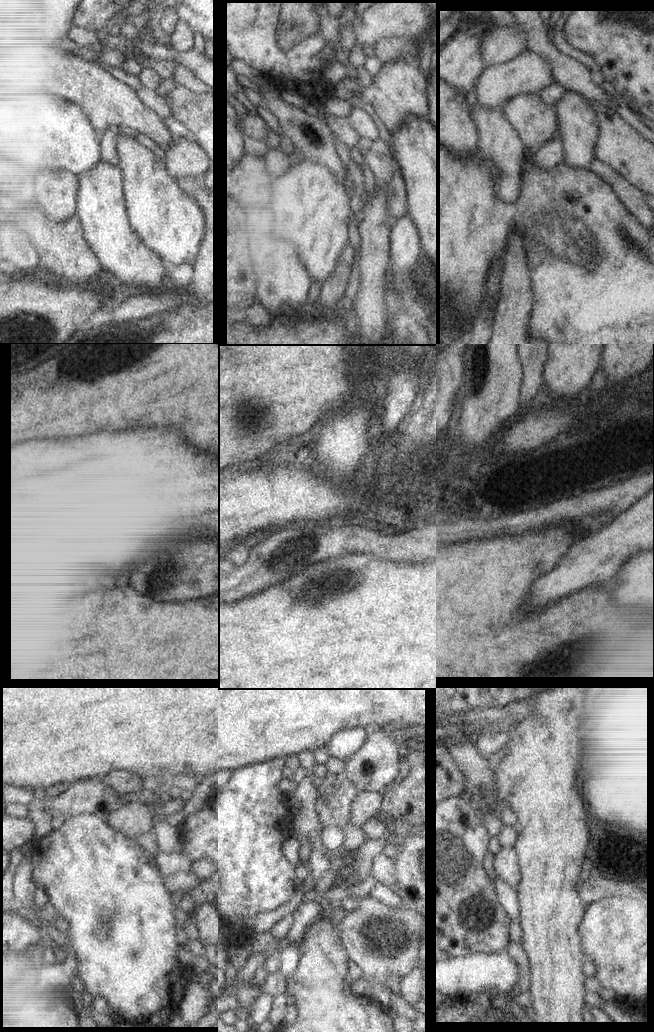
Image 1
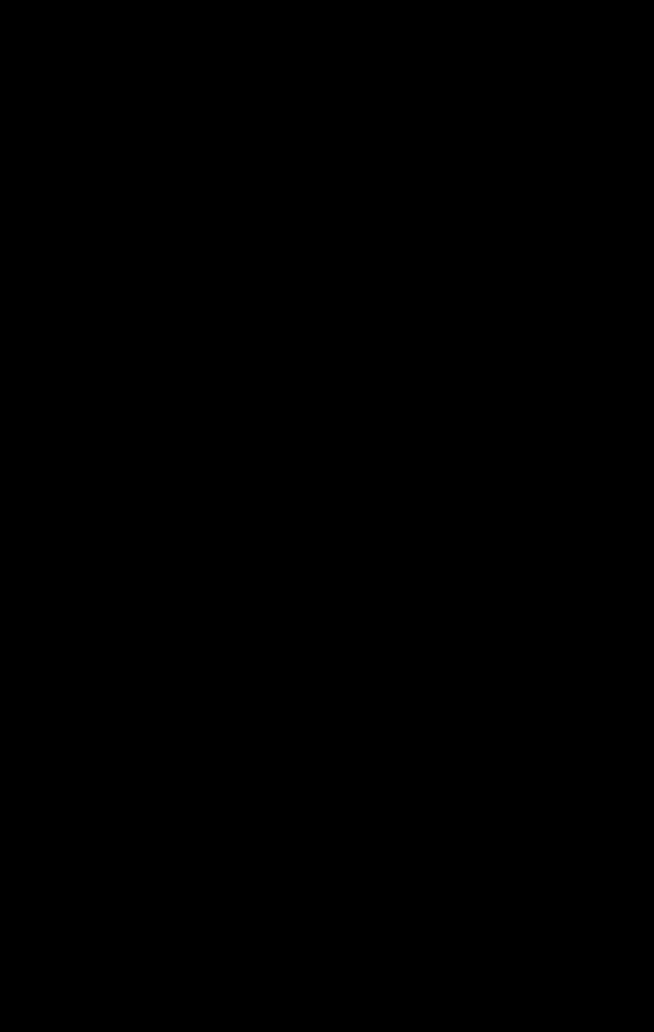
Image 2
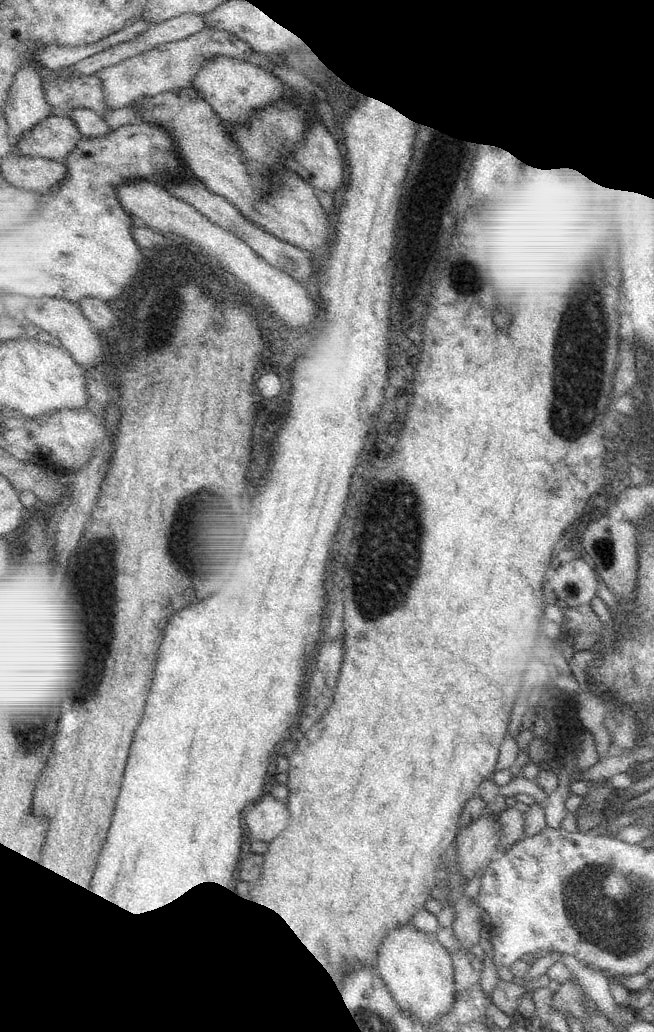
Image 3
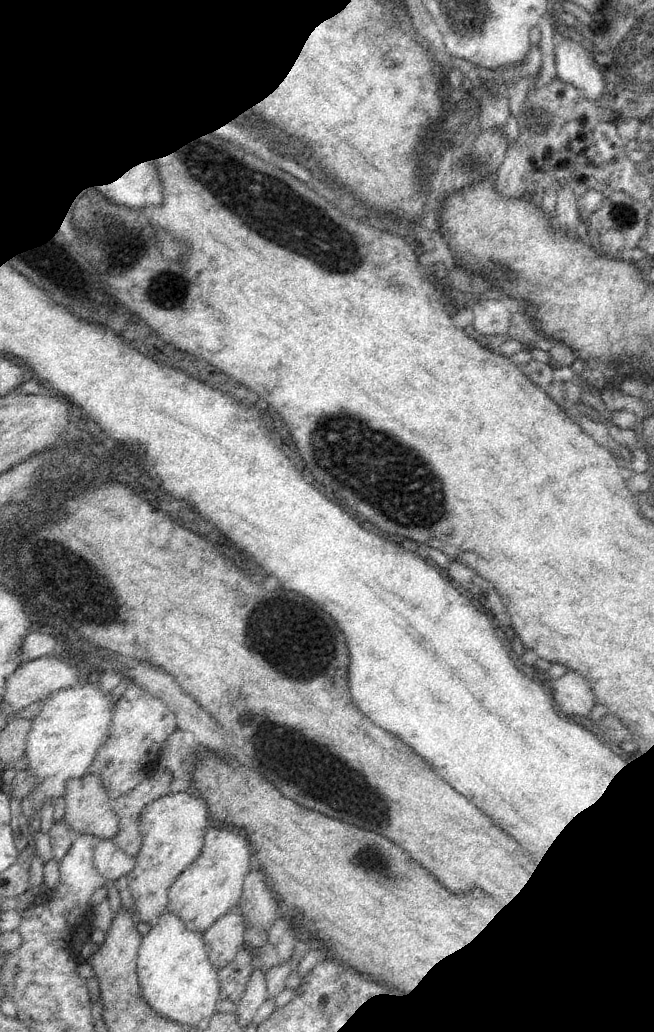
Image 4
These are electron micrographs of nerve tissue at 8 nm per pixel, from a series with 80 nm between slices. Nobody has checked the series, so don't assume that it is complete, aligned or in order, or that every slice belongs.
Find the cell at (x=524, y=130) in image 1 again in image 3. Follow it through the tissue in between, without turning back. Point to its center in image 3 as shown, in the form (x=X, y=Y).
(x=52, y=139)

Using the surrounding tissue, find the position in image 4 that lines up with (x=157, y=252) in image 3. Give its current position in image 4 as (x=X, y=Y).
(x=16, y=561)

